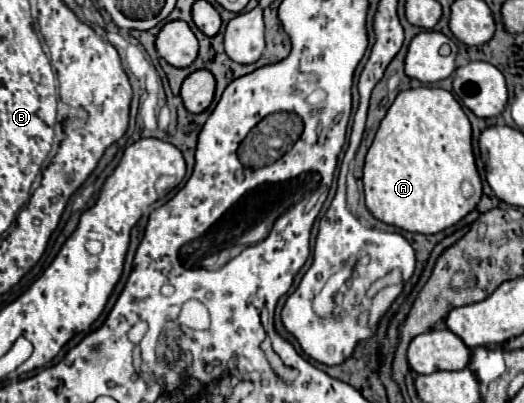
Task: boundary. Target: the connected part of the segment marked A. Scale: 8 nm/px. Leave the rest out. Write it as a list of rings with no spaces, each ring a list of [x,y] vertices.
[[[429,86],[399,92],[365,158],[363,186],[369,212],[389,226],[417,234],[437,234],[463,220],[483,194],[471,136],[469,118],[451,92]]]

